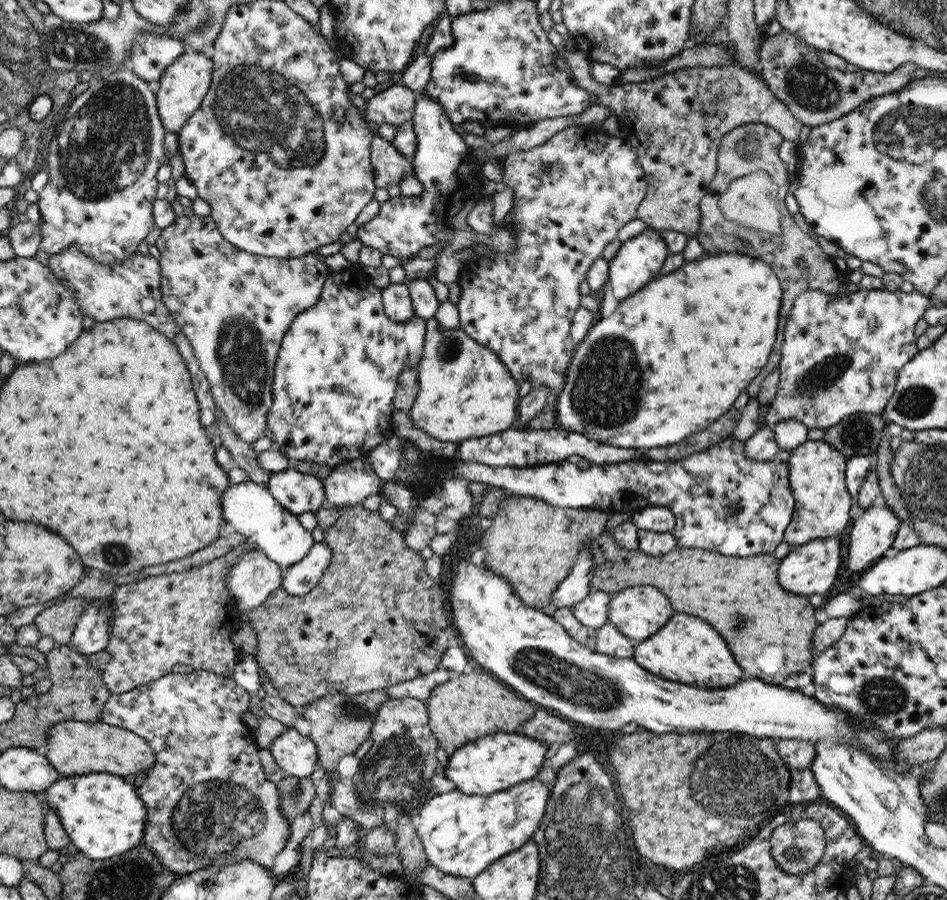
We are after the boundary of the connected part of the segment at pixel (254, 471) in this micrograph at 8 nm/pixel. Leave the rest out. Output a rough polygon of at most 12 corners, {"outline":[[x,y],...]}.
{"outline":[[224,418],[218,420],[220,436],[231,457],[251,481],[266,487],[274,472],[257,463],[252,444],[234,433]]}

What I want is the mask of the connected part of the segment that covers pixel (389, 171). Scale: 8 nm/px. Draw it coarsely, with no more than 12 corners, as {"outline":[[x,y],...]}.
{"outline":[[352,95],[353,105],[372,131],[371,161],[376,185],[399,186],[414,175],[412,163],[379,135],[365,118],[366,101]]}

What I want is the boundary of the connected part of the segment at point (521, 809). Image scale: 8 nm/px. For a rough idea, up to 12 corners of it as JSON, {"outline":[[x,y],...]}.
{"outline":[[553,788],[432,795],[429,864],[474,879],[533,839]]}

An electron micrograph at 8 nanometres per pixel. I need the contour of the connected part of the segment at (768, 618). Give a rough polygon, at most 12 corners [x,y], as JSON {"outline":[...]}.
{"outline":[[589,546],[593,590],[658,587],[730,640],[748,677],[780,685],[811,664],[809,596],[781,559]]}

